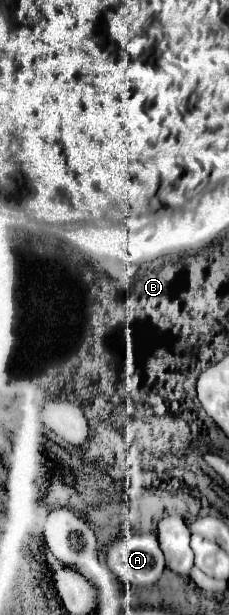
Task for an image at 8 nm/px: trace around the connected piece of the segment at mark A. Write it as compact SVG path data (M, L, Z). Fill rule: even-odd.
M137 533L117 539L107 549L107 565L123 583L151 587L165 569L165 557L155 533Z

